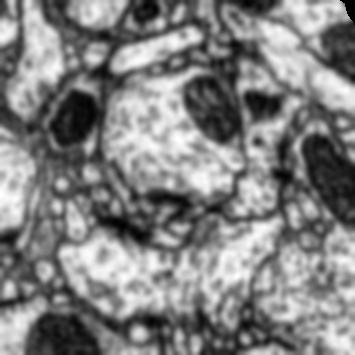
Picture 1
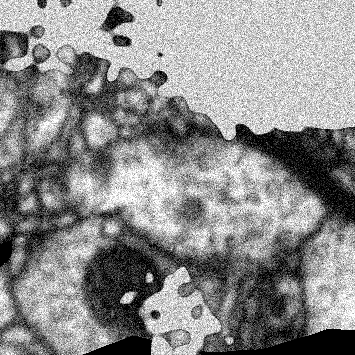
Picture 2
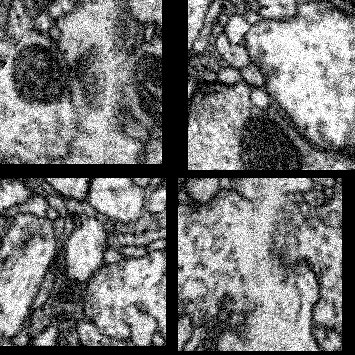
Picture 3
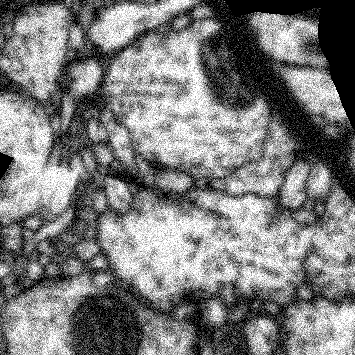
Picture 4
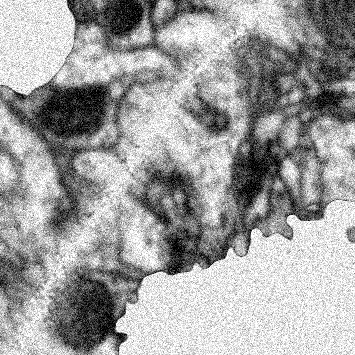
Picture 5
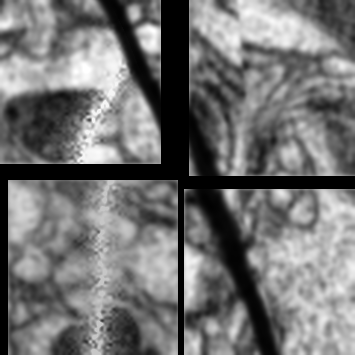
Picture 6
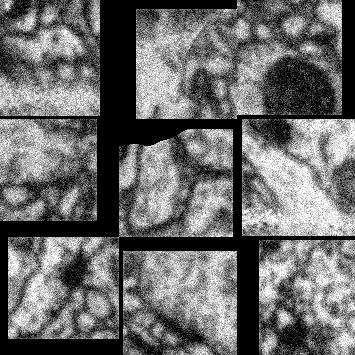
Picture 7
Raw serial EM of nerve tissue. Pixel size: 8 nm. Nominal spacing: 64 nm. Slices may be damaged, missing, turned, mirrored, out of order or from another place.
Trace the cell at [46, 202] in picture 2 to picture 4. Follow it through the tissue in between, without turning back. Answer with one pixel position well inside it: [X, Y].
[86, 250]

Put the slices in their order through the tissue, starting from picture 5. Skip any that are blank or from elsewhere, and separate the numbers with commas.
5, 6, 7, 1, 4, 3, 2

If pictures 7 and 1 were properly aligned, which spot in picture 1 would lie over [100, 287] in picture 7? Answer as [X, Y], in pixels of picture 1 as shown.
[305, 183]

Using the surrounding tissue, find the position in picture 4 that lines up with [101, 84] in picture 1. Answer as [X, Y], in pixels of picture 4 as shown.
[109, 47]

